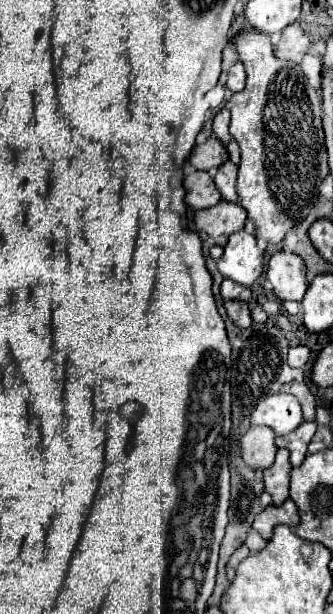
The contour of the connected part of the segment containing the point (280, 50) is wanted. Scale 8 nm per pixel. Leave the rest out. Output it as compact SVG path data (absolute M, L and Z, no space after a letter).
M291 24L281 32L281 38L275 44L275 56L289 62L301 62L307 48L309 48L309 36L299 24Z

